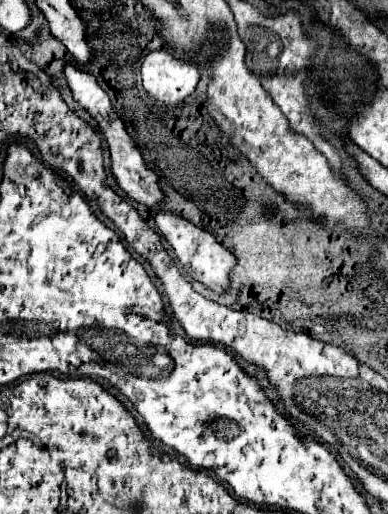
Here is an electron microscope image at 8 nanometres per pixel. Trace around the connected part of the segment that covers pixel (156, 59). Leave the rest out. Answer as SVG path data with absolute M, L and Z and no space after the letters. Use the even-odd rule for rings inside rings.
M168 50L150 52L142 62L142 82L146 94L166 106L180 104L190 96L200 80L200 70L186 60L178 60Z

